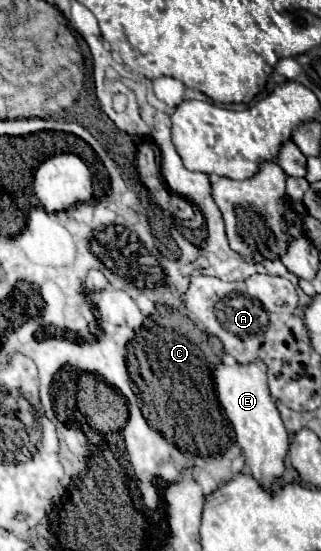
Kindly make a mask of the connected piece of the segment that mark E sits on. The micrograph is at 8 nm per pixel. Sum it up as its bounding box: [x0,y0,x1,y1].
[214,360,288,488]

